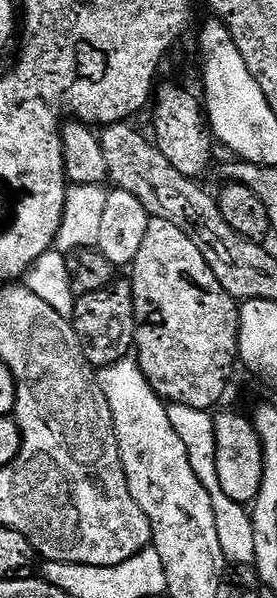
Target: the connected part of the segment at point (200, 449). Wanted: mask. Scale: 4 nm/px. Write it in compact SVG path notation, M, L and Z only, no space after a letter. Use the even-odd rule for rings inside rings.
M170 404L168 406L169 421L173 424L178 437L185 444L186 452L189 455L189 463L197 474L206 491L210 493L210 500L213 501L214 521L217 526L217 539L221 544L221 551L224 560L228 564L250 566L255 562L257 553L257 541L255 540L255 520L246 509L246 506L230 499L223 493L221 482L217 474L216 463L216 435L214 416L203 410L193 409L191 406Z

